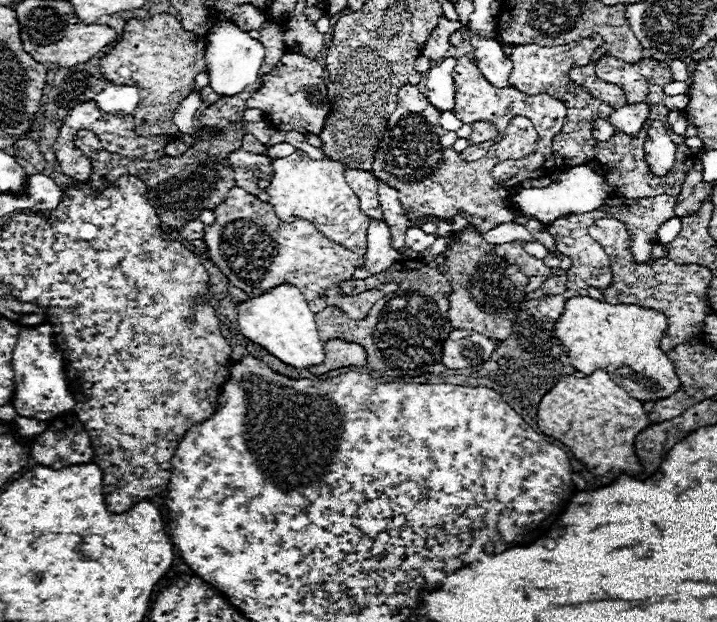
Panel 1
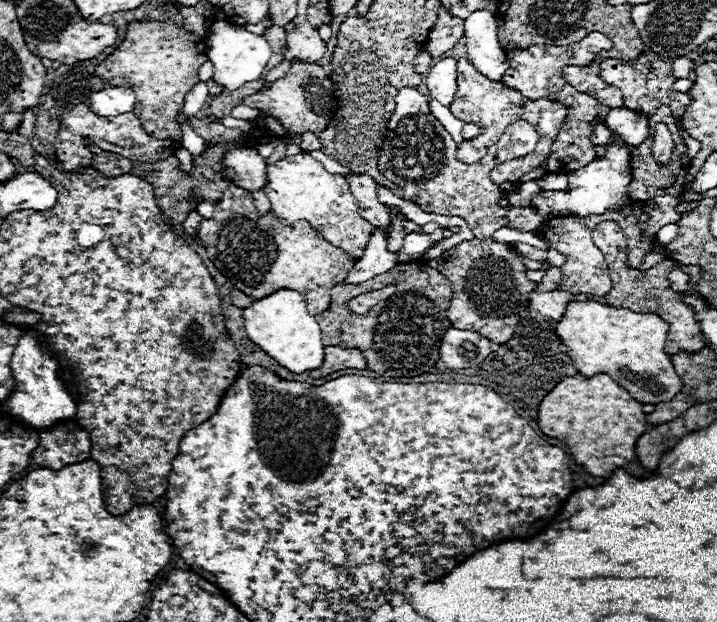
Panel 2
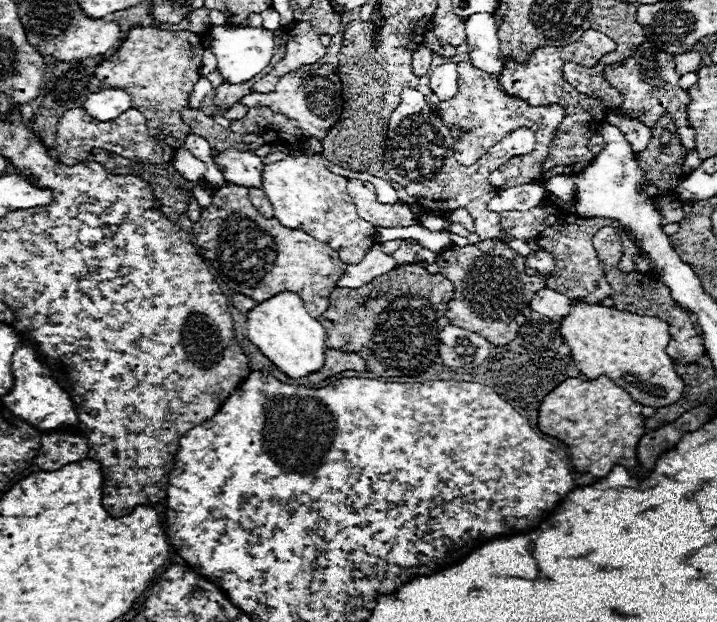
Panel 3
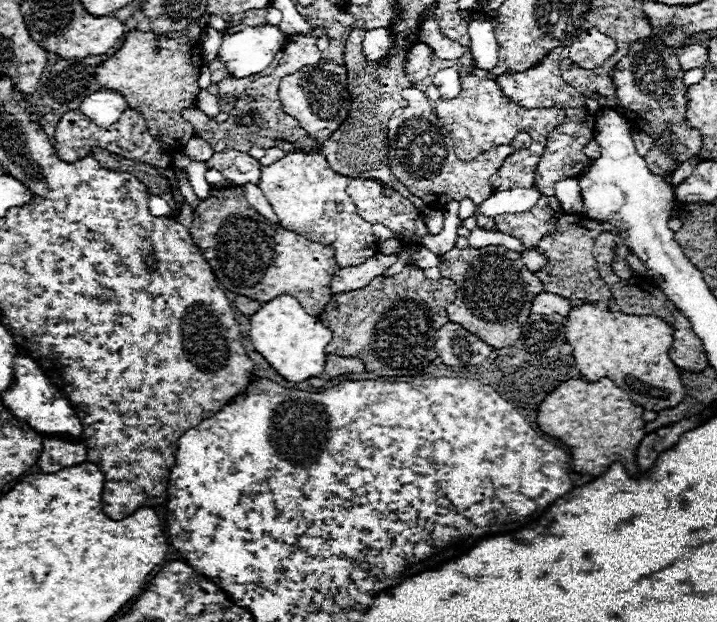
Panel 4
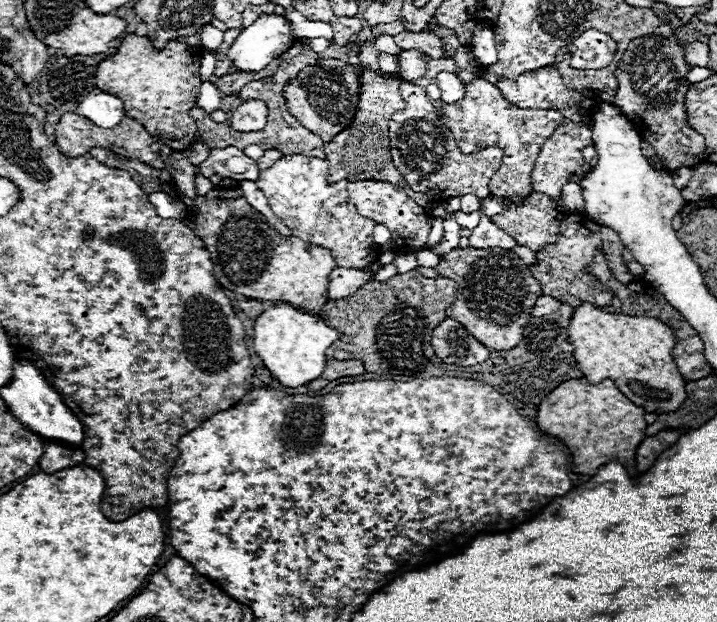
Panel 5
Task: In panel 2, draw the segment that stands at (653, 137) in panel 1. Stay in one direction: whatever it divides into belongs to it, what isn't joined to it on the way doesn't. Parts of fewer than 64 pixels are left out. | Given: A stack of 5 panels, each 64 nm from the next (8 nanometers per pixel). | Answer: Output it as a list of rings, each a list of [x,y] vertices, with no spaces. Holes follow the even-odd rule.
[[[658,124],[656,132],[654,132],[654,148],[652,148],[654,158],[660,164],[666,164],[670,160],[670,156],[672,156],[672,148],[674,148],[674,142],[672,142],[668,126],[666,124]]]

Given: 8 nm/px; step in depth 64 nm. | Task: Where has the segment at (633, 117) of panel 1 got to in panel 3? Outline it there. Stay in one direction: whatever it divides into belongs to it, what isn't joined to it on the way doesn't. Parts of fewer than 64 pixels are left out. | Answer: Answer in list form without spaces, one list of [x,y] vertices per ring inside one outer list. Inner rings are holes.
[[[612,110],[612,112],[608,114],[608,120],[610,120],[612,124],[616,124],[616,126],[626,134],[626,140],[632,142],[634,152],[638,152],[638,154],[644,152],[644,148],[648,146],[652,134],[650,134],[650,130],[648,130],[642,122],[634,120],[634,118],[626,116],[626,114],[622,114],[620,110]]]

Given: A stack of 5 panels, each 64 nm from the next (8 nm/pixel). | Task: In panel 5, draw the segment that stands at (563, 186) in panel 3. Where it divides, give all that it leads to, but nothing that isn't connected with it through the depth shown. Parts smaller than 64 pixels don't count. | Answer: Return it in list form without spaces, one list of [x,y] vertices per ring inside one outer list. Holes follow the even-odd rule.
[[[568,182],[562,188],[562,204],[572,212],[582,212],[582,192],[576,182]]]

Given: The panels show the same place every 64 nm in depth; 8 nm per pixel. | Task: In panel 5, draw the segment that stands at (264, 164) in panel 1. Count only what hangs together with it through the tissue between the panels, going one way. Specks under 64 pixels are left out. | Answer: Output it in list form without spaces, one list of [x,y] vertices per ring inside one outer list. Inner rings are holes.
[[[234,146],[210,150],[208,158],[196,166],[196,172],[200,172],[206,178],[218,174],[224,178],[234,178],[238,182],[240,180],[256,180],[260,174],[256,162],[252,158],[244,156],[242,150],[238,150]]]

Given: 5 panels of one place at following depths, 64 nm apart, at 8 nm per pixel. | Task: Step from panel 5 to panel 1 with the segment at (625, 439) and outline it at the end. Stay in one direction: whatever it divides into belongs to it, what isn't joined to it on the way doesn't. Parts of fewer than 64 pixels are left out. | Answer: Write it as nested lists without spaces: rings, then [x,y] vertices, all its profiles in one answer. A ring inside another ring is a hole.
[[[596,370],[584,378],[564,376],[540,400],[536,420],[544,434],[566,444],[594,476],[616,478],[618,474],[638,476],[642,472],[642,464],[634,452],[634,438],[640,430],[648,428],[648,414],[642,402],[628,396],[604,370]]]

